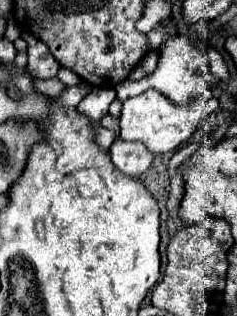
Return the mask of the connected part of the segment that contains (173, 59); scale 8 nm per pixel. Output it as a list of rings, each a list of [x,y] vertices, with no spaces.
[[[175,35],[171,39],[167,39],[161,47],[159,47],[159,63],[157,69],[151,77],[143,77],[139,81],[131,81],[125,79],[123,83],[119,83],[115,87],[117,97],[121,101],[135,97],[139,93],[143,93],[145,89],[159,89],[163,95],[167,95],[171,101],[175,103],[189,103],[193,101],[193,97],[197,97],[201,91],[205,89],[215,89],[215,85],[219,83],[219,79],[215,79],[209,71],[207,65],[207,57],[203,55],[203,51],[199,49],[199,45],[191,45],[191,37],[189,35]]]

